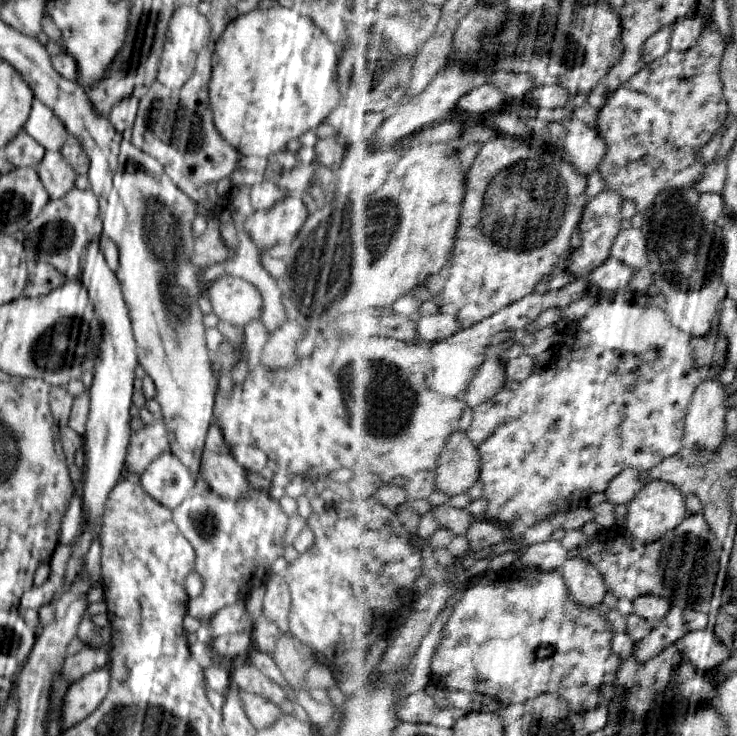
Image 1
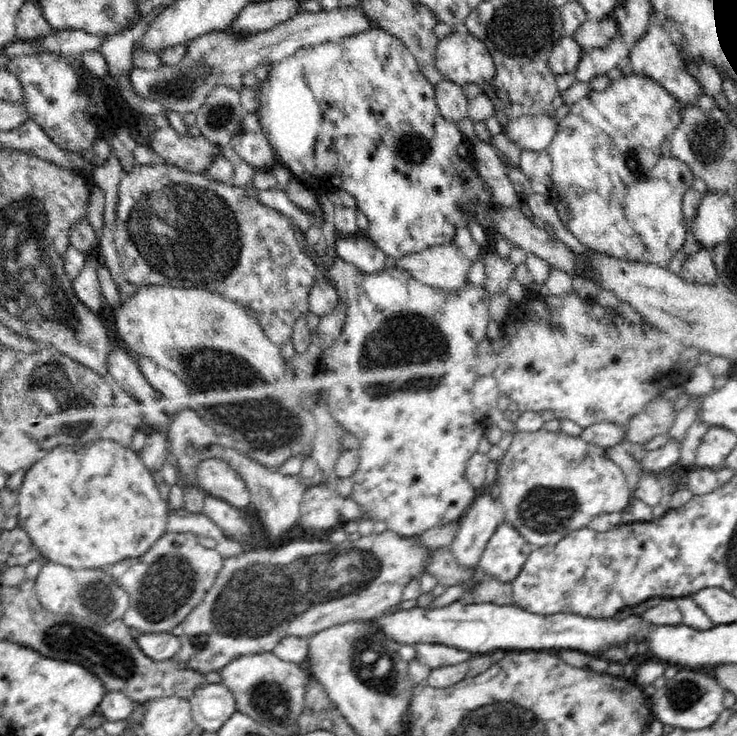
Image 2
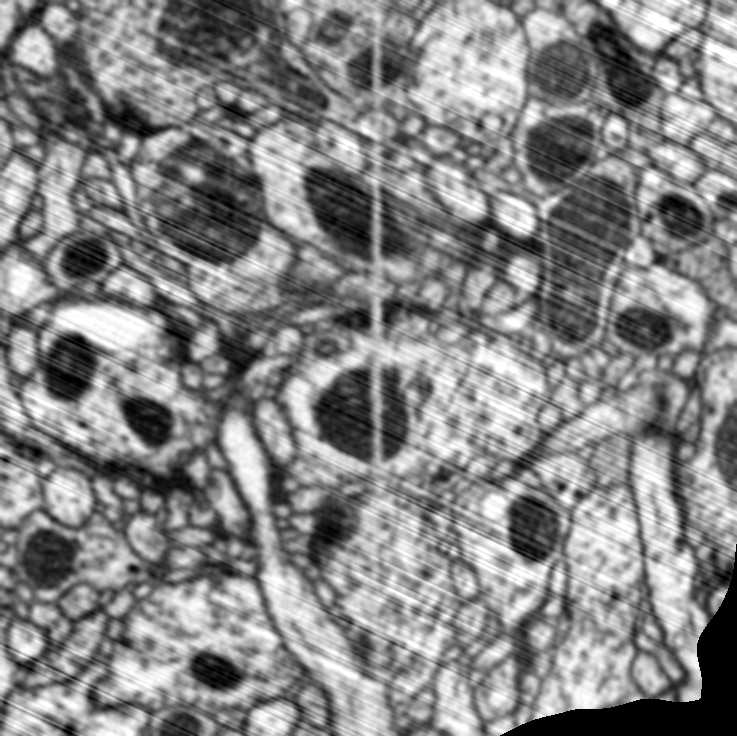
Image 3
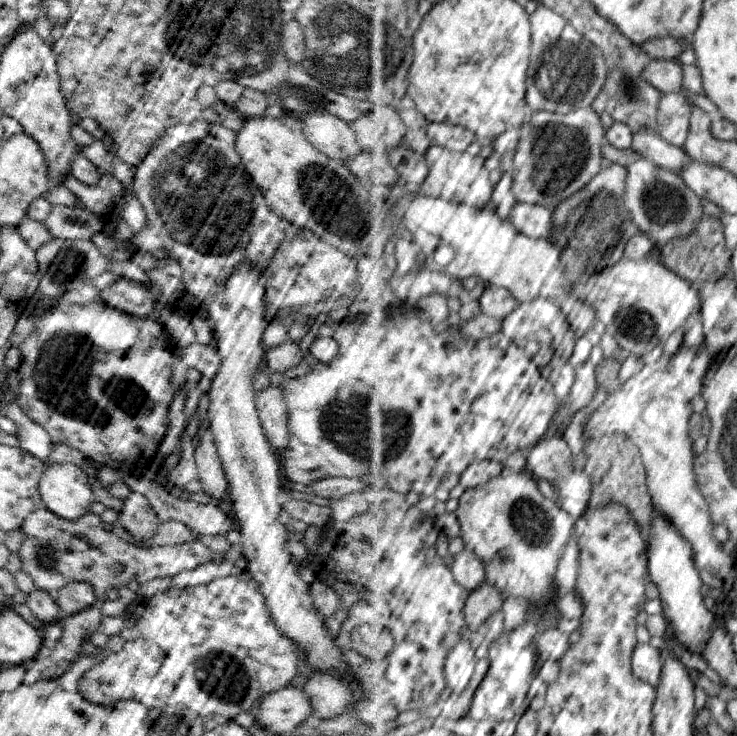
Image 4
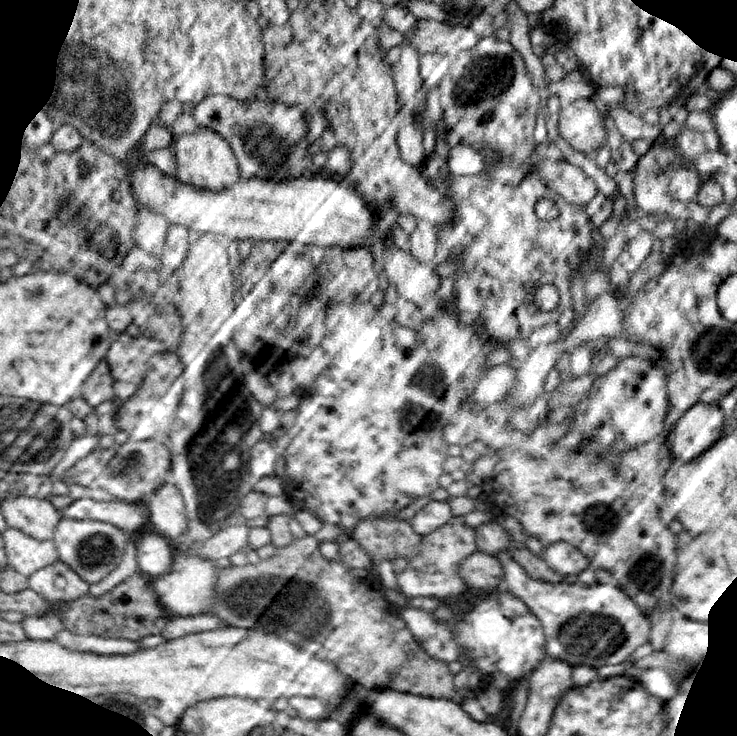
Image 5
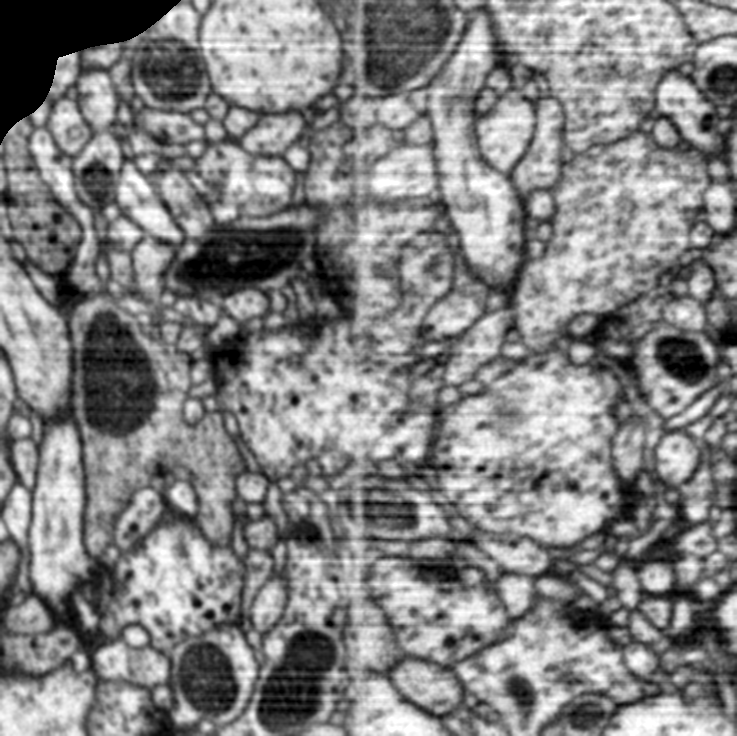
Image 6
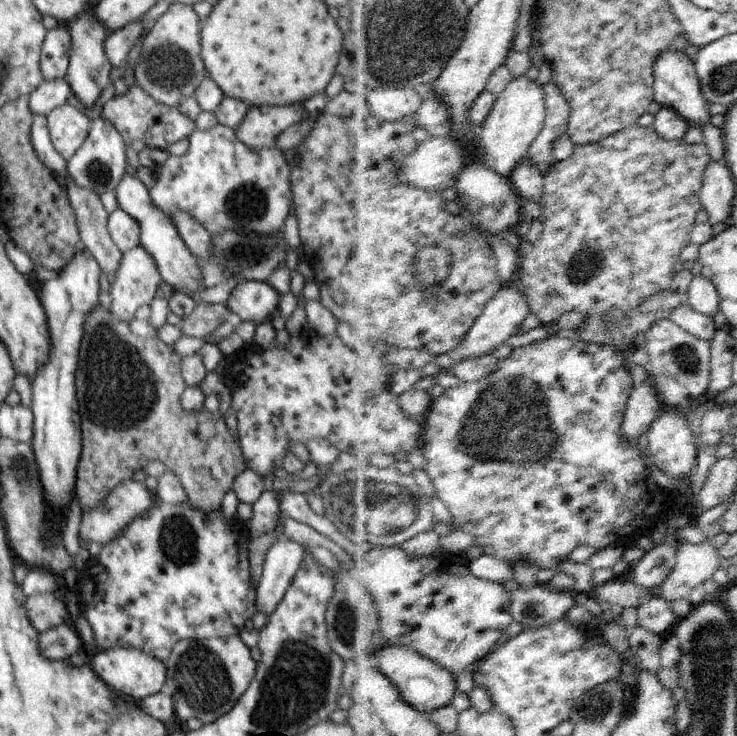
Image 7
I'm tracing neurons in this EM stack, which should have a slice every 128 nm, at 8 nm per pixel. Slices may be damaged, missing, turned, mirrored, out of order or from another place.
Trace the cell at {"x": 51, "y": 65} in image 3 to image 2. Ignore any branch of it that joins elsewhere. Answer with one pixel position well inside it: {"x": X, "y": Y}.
{"x": 3, "y": 82}

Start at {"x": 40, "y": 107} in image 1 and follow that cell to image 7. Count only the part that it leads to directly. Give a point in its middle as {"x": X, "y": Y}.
{"x": 69, "y": 126}

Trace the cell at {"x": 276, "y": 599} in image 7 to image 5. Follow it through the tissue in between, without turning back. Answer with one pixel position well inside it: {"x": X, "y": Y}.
{"x": 566, "y": 558}

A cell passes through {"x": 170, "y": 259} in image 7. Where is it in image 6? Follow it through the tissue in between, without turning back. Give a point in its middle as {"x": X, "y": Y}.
{"x": 138, "y": 200}

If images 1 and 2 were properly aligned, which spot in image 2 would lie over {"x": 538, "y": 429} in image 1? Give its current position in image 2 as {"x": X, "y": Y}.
{"x": 407, "y": 192}

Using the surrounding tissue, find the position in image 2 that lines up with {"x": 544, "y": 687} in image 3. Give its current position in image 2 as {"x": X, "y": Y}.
{"x": 708, "y": 501}

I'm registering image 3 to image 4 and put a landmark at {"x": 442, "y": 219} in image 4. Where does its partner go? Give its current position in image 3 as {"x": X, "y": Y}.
{"x": 442, "y": 219}

